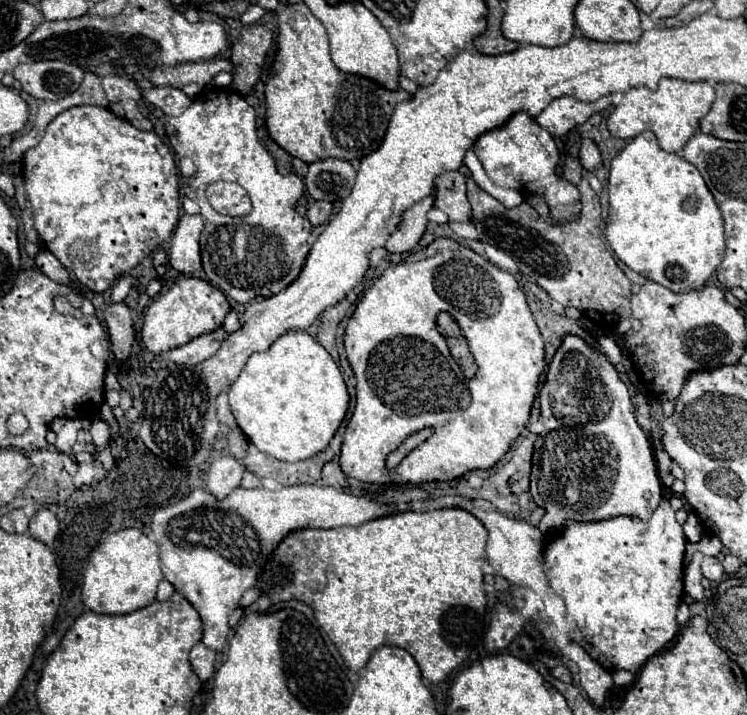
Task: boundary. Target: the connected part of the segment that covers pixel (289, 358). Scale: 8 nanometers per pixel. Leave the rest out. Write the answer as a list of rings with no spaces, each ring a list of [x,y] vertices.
[[[290,330],[278,336],[264,352],[252,354],[240,376],[228,388],[230,410],[248,440],[266,456],[282,462],[308,460],[322,452],[340,427],[348,410],[348,392],[332,356],[306,332]]]

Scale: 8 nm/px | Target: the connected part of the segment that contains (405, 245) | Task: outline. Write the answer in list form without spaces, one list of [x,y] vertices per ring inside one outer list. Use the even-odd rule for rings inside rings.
[[[426,196],[424,200],[406,208],[400,214],[396,228],[390,232],[384,248],[388,252],[398,252],[398,254],[410,252],[418,244],[420,236],[426,230],[426,212],[430,208],[432,208],[432,196]]]

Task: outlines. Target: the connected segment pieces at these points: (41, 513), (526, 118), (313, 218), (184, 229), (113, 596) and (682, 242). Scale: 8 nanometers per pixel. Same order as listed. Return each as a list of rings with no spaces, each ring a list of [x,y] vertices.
[[[38,508],[30,518],[28,532],[36,540],[51,545],[56,539],[56,534],[60,534],[60,525],[56,514],[52,510],[48,510],[48,508]]]
[[[526,110],[514,112],[500,126],[484,132],[472,144],[472,150],[480,158],[484,170],[498,186],[516,188],[520,192],[540,192],[548,198],[550,206],[570,204],[578,198],[576,186],[566,180],[556,180],[554,168],[558,164],[558,148],[546,128],[542,128],[536,118],[532,118]]]
[[[314,200],[314,202],[308,206],[306,218],[310,220],[312,226],[320,226],[320,224],[324,224],[324,222],[328,220],[330,212],[332,212],[330,202],[326,202],[326,200]]]
[[[182,214],[178,218],[178,224],[172,234],[170,250],[168,250],[168,262],[174,270],[182,274],[196,274],[200,272],[200,248],[198,238],[202,232],[202,216],[200,214]]]
[[[126,528],[110,534],[92,554],[84,572],[82,602],[98,614],[126,614],[150,604],[156,598],[156,586],[162,580],[158,564],[158,544],[138,528]]]
[[[650,130],[630,140],[614,156],[608,178],[608,204],[606,240],[614,254],[640,276],[654,280],[672,292],[688,292],[700,290],[710,274],[720,266],[726,252],[724,218],[714,196],[706,188],[698,170],[678,154],[664,152]]]

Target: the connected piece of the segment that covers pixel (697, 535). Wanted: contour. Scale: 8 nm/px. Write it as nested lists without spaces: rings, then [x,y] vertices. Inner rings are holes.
[[[694,512],[688,514],[688,520],[683,524],[683,532],[687,541],[690,543],[698,542],[705,534],[705,529],[700,518]]]

